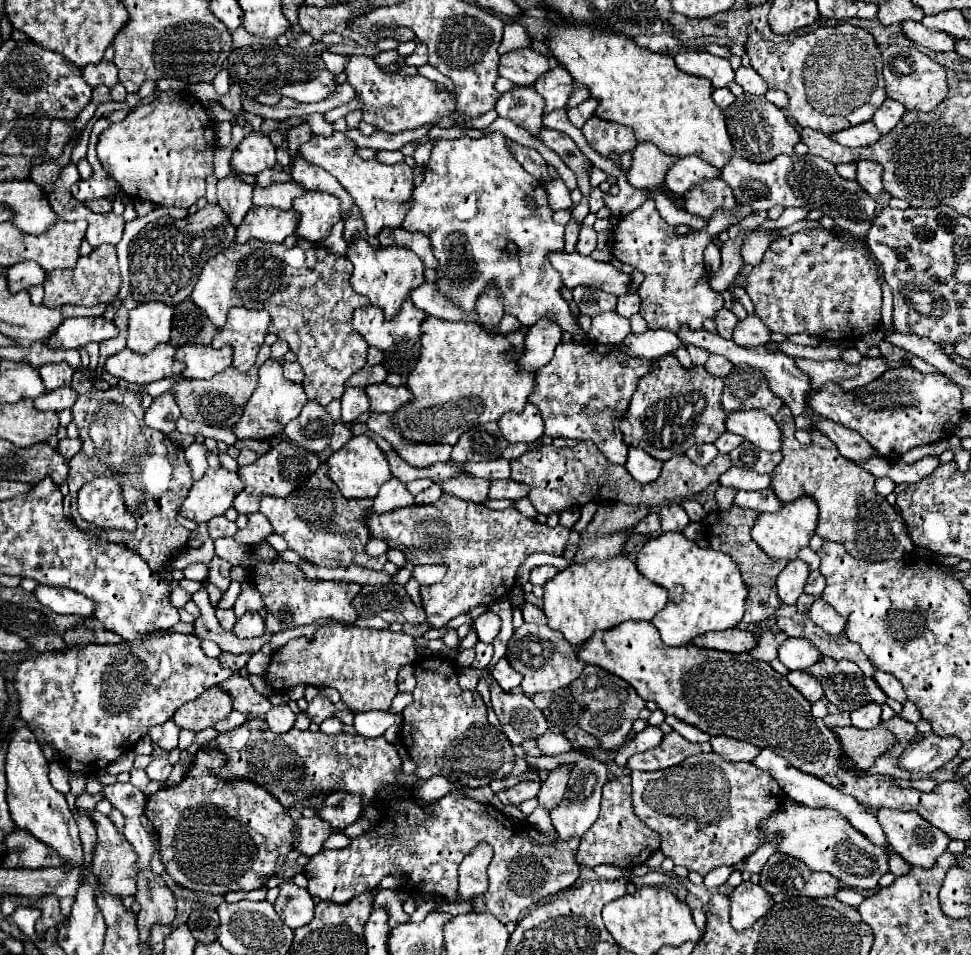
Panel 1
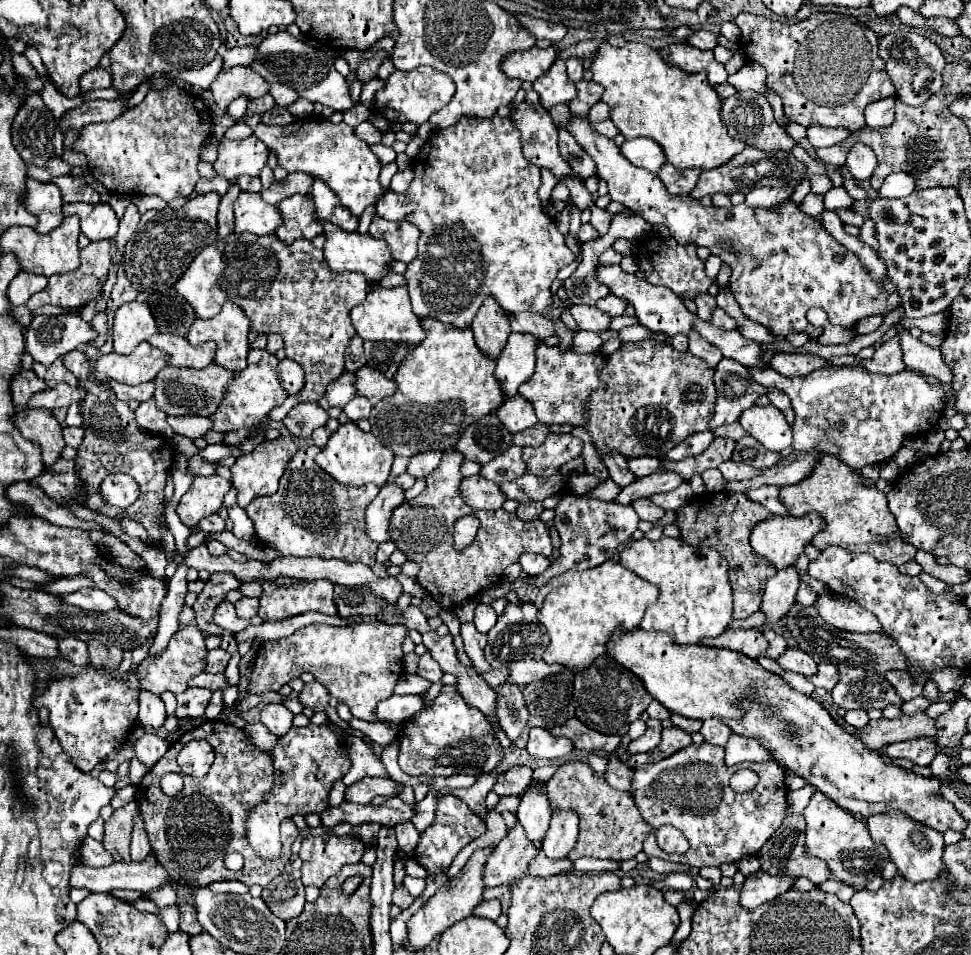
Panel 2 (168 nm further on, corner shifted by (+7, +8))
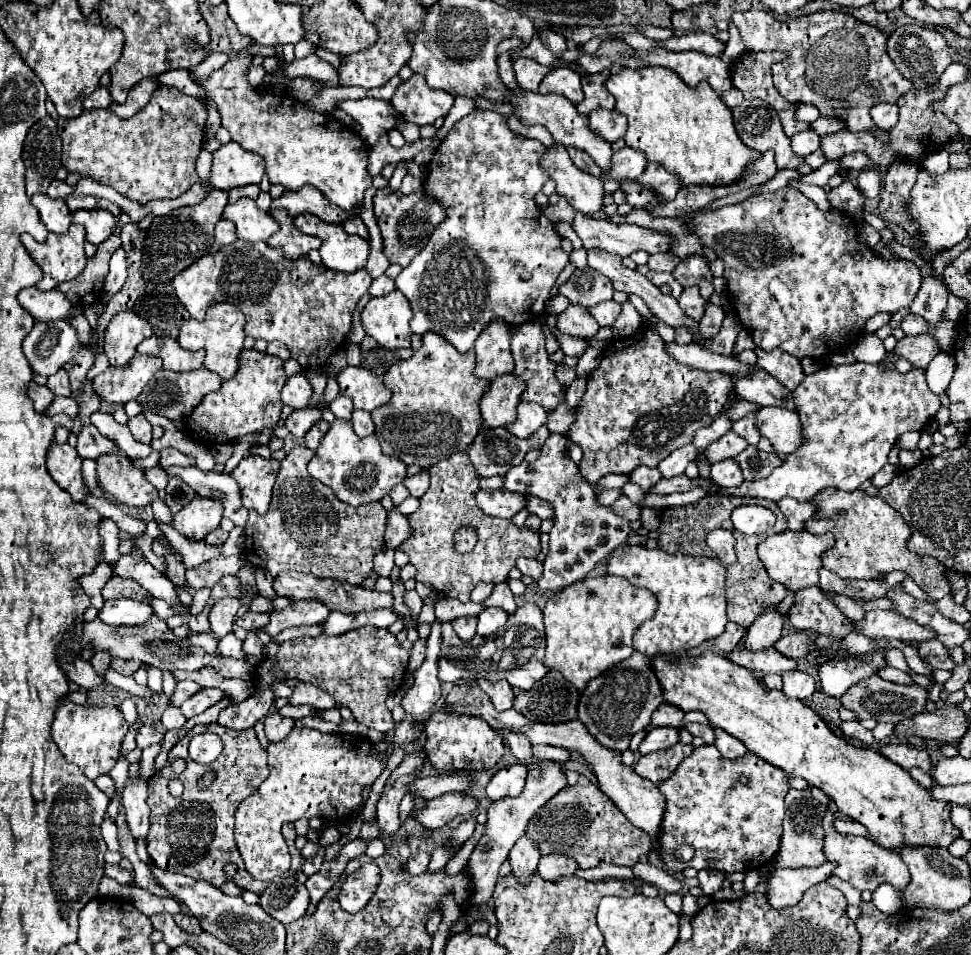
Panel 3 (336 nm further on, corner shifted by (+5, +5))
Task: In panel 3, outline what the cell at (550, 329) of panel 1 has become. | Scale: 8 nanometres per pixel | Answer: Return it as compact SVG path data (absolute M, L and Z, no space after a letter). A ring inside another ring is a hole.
M514 373L506 377L498 377L490 383L490 389L484 393L480 401L482 423L486 429L506 427L516 417L516 405L520 403L522 381L514 377Z

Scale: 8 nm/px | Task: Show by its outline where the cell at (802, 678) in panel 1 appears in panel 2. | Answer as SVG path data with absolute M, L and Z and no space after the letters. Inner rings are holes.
M818 664L818 672L808 678L814 686L832 690L832 686L838 682L838 670L834 664Z

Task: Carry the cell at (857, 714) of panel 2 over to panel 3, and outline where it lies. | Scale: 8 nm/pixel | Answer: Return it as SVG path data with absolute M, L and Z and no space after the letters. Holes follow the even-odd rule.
M844 721L844 723L840 725L840 731L842 731L846 737L856 739L856 741L862 741L862 743L866 743L866 745L872 745L872 743L874 743L872 733L870 733L868 729L864 729L858 721Z

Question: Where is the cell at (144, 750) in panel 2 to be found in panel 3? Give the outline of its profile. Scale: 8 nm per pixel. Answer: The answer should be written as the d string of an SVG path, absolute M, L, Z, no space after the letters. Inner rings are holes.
M142 725L142 727L138 729L138 733L136 733L136 743L138 743L140 749L144 749L144 747L148 747L148 745L152 745L152 743L160 743L162 737L164 737L164 735L158 733L154 727Z

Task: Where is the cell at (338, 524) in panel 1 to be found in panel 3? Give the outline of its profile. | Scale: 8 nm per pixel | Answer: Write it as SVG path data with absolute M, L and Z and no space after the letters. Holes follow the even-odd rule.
M294 447L282 459L268 513L258 515L250 511L250 519L244 527L244 557L248 563L250 553L258 557L260 567L264 567L272 577L278 577L280 571L300 571L320 579L362 585L362 581L372 573L372 559L384 547L384 525L388 513L380 501L360 507L342 505L326 485L314 481L306 471L312 457L314 451Z

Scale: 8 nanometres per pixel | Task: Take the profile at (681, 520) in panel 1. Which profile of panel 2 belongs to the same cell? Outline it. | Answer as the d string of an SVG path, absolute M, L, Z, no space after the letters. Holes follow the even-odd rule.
M642 498L642 500L636 500L636 502L632 502L632 506L634 506L634 510L638 512L638 516L640 516L640 520L648 520L648 522L658 522L664 514L666 514L666 510L664 508L660 508L660 506L656 506L652 500L648 500L648 498Z

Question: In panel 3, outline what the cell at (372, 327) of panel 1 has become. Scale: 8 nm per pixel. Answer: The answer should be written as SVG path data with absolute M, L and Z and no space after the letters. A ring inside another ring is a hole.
M400 291L372 297L362 311L364 331L386 349L410 347L412 309Z

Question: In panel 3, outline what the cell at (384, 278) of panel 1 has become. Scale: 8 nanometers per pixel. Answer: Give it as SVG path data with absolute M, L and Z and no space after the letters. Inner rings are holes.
M304 213L294 217L294 225L306 233L322 239L322 263L332 271L354 273L366 265L370 243L358 235L348 235L342 225L330 225L316 215Z

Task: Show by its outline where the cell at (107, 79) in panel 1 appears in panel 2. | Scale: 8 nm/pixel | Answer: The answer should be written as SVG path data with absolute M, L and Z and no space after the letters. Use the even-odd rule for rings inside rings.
M96 66L96 70L88 70L88 74L84 72L84 76L80 78L82 92L96 90L96 88L108 88L108 86L112 86L112 78L102 66Z

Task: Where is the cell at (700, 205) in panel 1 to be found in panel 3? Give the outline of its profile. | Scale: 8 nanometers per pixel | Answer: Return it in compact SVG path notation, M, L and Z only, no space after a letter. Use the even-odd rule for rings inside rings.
M648 163L644 173L636 179L642 187L652 189L654 193L662 195L664 199L674 199L678 189L680 189L680 181L678 177L674 177L672 173L664 171L660 163Z

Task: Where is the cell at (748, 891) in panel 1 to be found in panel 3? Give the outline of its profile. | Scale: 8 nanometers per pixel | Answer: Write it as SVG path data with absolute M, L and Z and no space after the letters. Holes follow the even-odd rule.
M826 861L824 865L812 869L776 869L768 881L770 905L778 909L796 905L810 887L826 881L832 875L834 865L836 863Z

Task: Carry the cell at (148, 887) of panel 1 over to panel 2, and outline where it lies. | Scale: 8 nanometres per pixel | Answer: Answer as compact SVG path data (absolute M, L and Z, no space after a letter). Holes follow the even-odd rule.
M138 816L136 822L134 822L134 832L132 832L132 862L142 862L146 860L146 856L152 852L152 846L150 846L150 840L148 840L148 834L144 830L144 822L142 818Z

